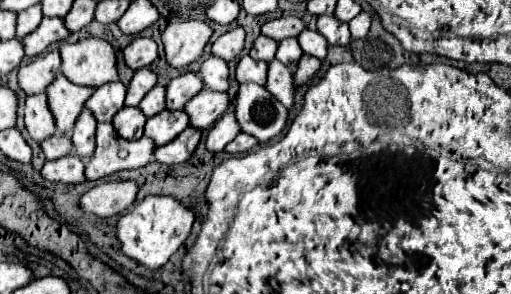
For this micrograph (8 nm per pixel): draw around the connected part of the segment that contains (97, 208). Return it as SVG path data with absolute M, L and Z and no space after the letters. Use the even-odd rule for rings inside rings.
M118 180L118 182L104 182L94 186L92 190L88 190L82 198L82 210L102 216L102 218L110 218L110 216L118 216L120 212L124 212L126 208L130 208L136 198L138 198L138 190L140 186L134 180Z

